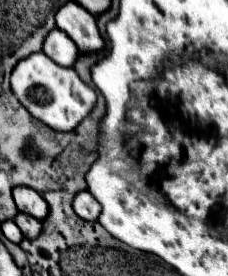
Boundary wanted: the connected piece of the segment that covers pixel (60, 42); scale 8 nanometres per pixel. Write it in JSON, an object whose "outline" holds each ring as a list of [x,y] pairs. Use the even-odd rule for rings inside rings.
{"outline":[[[58,28],[50,30],[50,34],[44,40],[44,52],[62,66],[72,66],[78,56],[78,46],[72,42],[72,38],[66,38],[66,34]]]}

